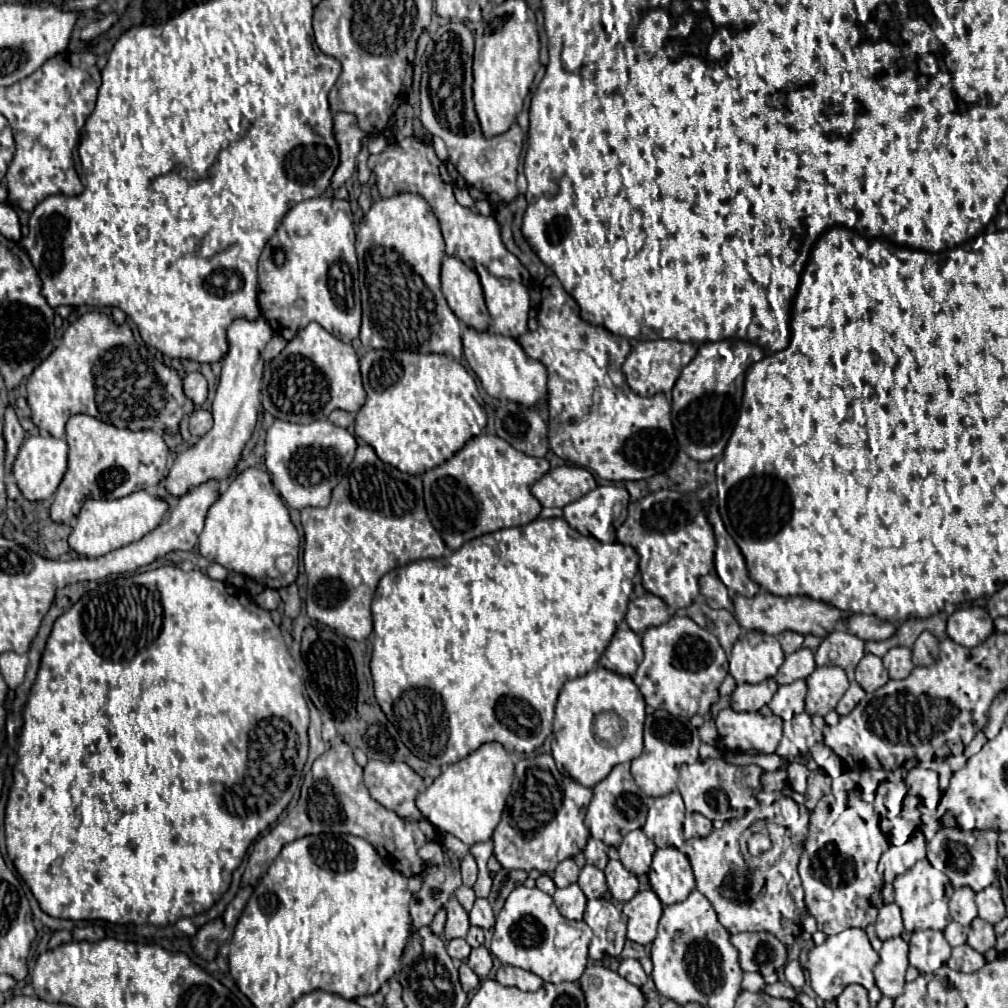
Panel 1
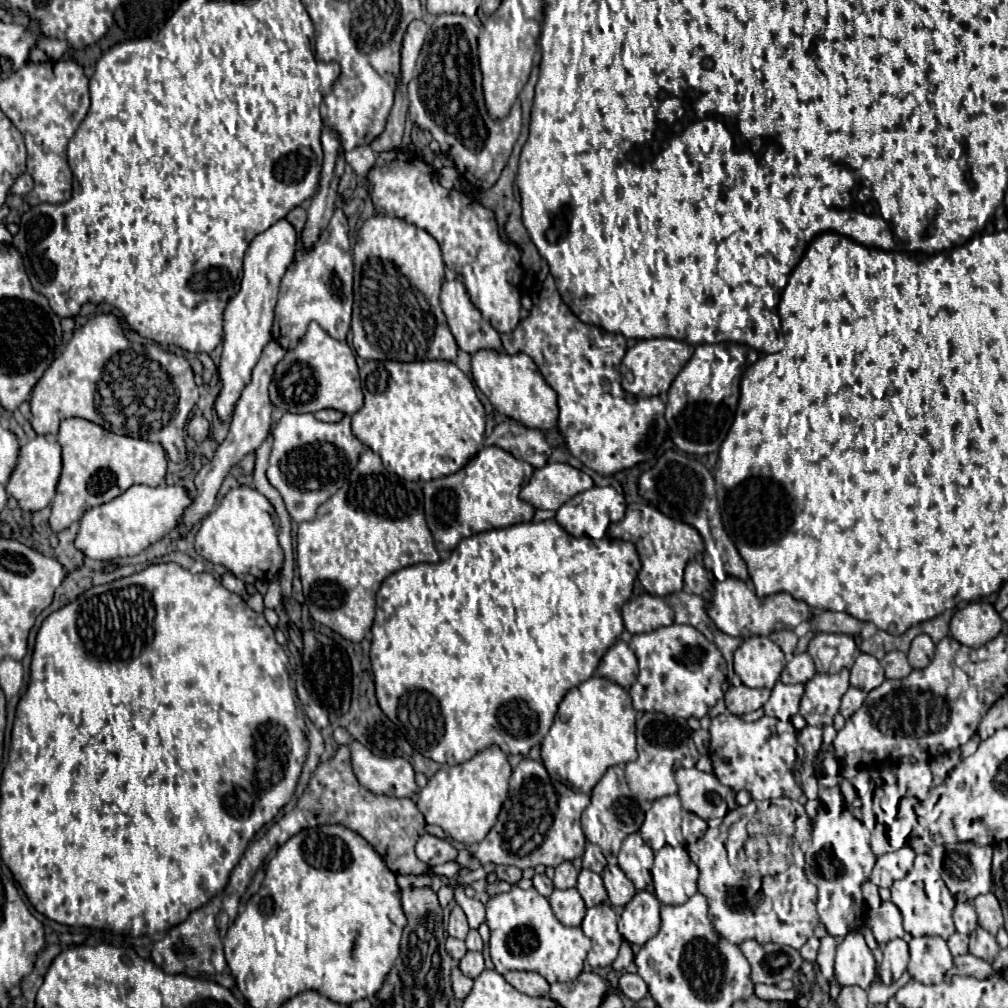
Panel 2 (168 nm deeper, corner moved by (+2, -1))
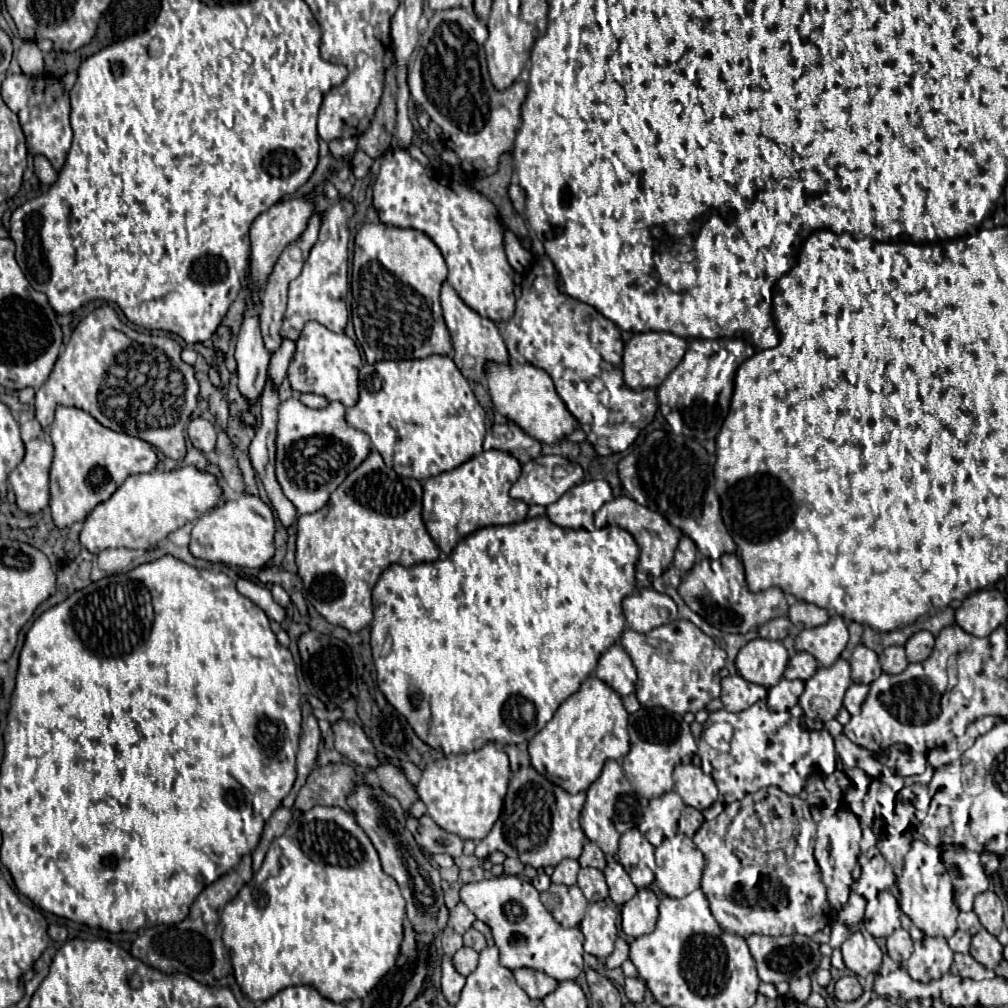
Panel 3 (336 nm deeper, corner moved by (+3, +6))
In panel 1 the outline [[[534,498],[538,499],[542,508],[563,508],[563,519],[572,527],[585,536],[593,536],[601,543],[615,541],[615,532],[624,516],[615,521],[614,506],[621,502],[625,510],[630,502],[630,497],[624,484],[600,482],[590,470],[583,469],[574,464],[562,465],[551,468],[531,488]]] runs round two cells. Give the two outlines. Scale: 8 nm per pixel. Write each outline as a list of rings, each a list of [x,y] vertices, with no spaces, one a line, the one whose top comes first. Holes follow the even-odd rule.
[[[568,463],[546,472],[532,486],[531,493],[542,508],[564,508],[568,503],[577,501],[595,489],[598,483],[599,480],[593,472]]]
[[[600,482],[595,489],[568,503],[563,508],[563,519],[585,536],[593,536],[601,543],[615,541],[615,532],[624,516],[615,521],[614,506],[621,502],[625,510],[630,497],[624,484]]]

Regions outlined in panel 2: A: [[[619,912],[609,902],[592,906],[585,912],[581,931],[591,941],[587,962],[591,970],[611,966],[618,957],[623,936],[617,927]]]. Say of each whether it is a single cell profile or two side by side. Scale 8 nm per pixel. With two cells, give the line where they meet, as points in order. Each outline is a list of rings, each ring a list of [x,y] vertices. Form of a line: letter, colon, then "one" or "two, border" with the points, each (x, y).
A: one

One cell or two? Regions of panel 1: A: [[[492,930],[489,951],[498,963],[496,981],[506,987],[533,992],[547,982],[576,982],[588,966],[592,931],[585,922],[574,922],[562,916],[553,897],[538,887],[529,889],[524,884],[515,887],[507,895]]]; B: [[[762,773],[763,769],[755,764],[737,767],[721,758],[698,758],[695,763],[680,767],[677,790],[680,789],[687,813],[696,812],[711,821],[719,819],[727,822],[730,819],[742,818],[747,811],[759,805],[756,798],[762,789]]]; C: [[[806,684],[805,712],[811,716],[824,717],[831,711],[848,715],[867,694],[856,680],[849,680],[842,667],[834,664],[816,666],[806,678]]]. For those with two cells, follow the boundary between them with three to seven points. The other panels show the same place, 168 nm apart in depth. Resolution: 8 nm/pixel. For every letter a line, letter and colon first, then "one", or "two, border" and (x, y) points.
A: two, border (498, 965), (511, 964), (530, 970), (537, 974), (545, 983)
B: one
C: two, border (850, 681), (835, 706), (835, 710)

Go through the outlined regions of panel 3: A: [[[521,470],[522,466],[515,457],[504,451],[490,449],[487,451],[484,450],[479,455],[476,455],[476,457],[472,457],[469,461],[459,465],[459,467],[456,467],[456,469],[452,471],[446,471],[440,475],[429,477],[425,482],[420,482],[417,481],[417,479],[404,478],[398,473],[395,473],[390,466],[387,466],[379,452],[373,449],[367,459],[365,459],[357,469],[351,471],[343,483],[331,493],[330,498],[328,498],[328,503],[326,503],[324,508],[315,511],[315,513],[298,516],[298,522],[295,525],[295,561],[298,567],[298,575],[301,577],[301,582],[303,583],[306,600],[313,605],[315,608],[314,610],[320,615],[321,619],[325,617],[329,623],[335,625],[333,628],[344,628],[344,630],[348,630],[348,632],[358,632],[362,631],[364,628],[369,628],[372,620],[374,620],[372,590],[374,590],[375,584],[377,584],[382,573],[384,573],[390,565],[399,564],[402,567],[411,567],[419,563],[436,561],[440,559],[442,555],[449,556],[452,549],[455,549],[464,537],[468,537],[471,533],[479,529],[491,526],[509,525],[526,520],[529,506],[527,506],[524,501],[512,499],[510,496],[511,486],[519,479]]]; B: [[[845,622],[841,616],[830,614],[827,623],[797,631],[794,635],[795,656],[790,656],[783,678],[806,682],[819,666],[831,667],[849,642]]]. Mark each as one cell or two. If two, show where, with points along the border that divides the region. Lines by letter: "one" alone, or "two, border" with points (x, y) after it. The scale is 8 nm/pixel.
A: two, border (422, 482), (422, 521), (441, 555)
B: two, border (796, 652), (808, 652), (820, 665)

